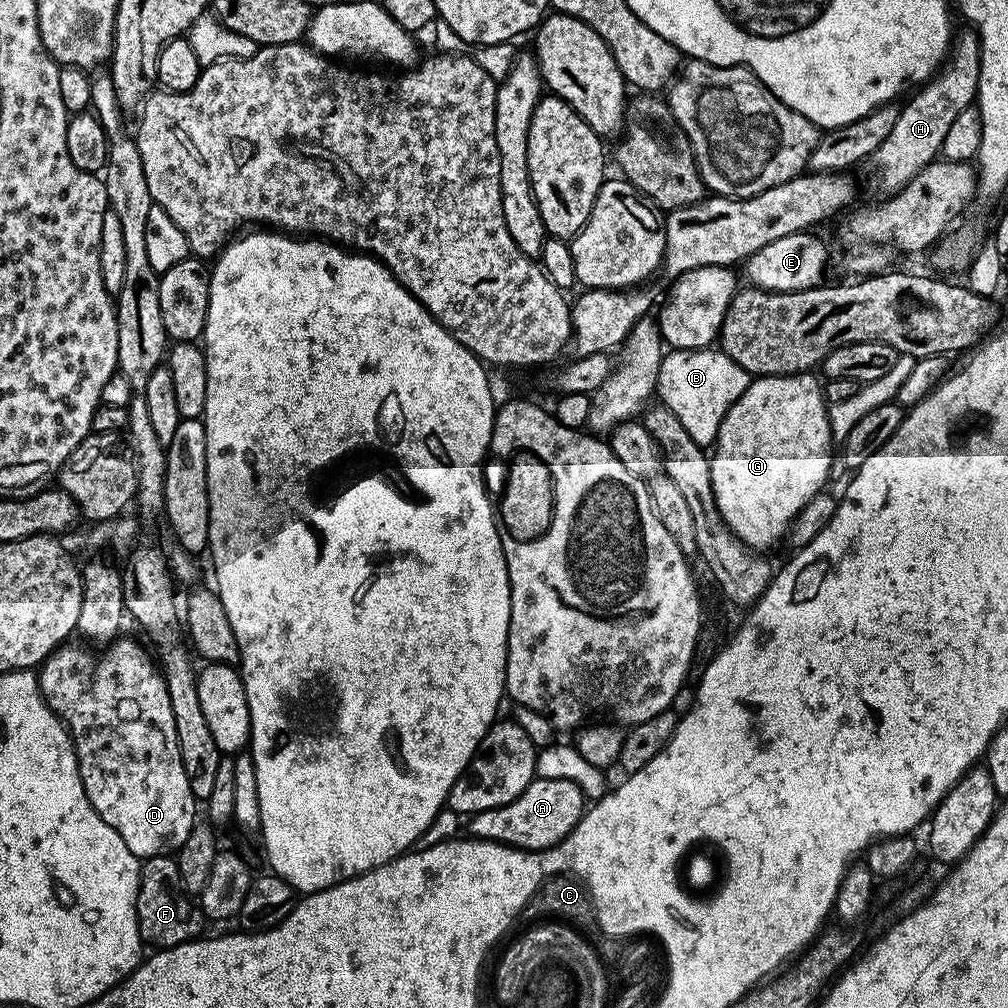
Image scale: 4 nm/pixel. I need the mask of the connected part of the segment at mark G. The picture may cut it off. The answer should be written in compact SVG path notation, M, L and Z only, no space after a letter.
M799 374L787 376L758 376L749 383L748 389L732 403L726 418L722 418L722 426L716 435L714 451L711 453L712 462L712 481L714 482L714 498L718 502L718 510L730 526L730 530L738 537L747 548L753 550L764 550L760 548L772 548L780 539L782 541L789 535L789 528L794 523L796 516L816 495L823 493L828 480L828 471L832 468L832 448L834 441L830 422L828 421L828 404L826 403L825 393L822 391L822 384L819 379L815 380L812 374Z

